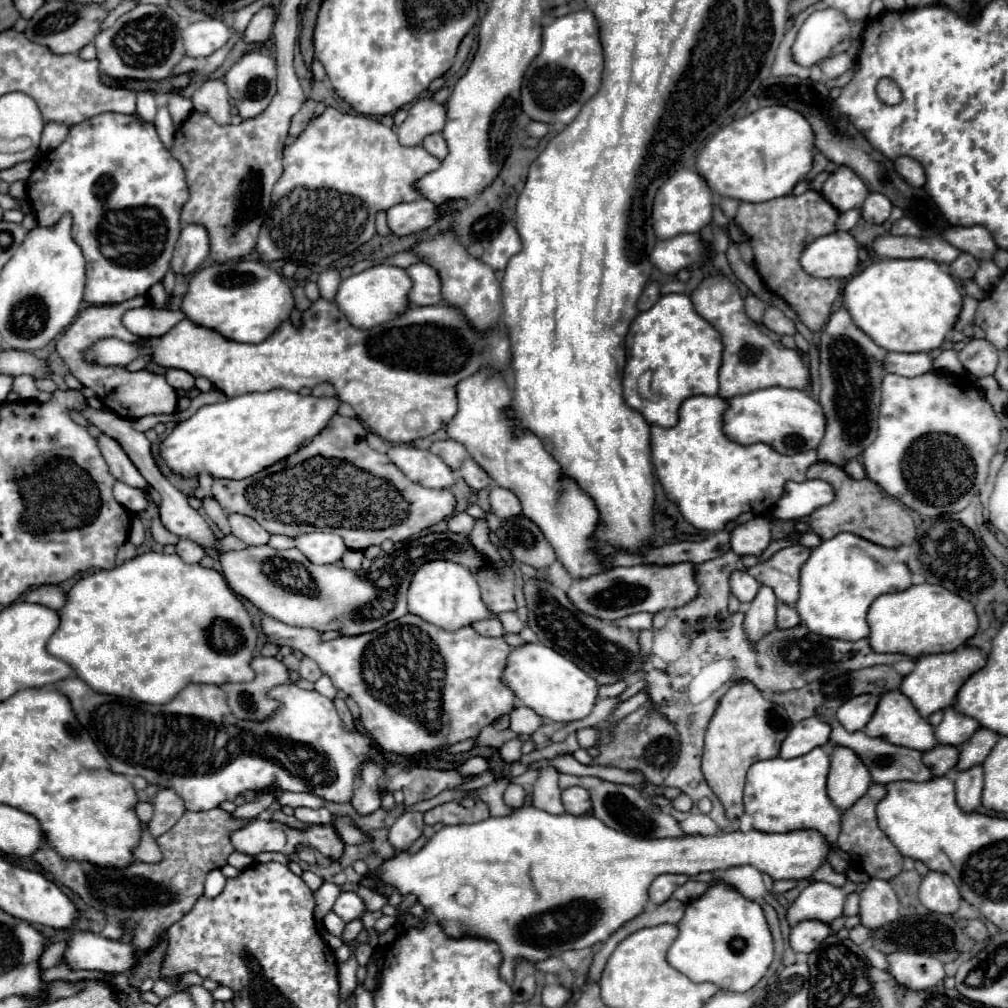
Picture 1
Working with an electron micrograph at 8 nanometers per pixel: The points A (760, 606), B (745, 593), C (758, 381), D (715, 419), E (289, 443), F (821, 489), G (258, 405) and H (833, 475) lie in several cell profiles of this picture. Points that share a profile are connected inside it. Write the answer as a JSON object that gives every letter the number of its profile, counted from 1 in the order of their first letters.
{"A":1,"B":2,"C":3,"D":4,"E":5,"F":6,"G":5,"H":7}

